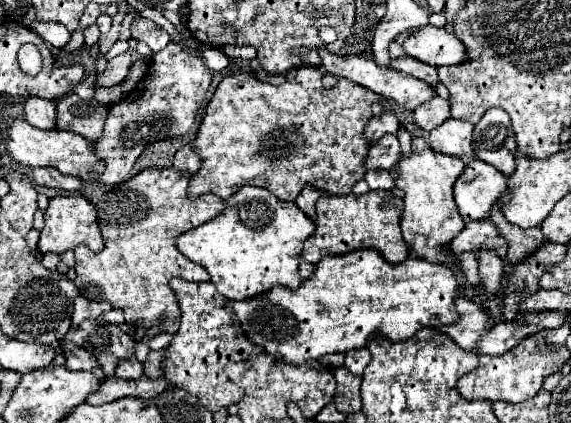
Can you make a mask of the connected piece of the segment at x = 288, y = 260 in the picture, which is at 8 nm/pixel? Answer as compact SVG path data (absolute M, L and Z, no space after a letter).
M242 187L236 195L232 195L224 203L226 203L226 209L222 211L222 215L180 235L178 249L190 261L202 265L210 273L218 293L222 293L232 301L244 301L244 299L262 295L270 291L272 285L298 289L298 285L302 283L302 277L298 271L302 261L302 243L306 241L306 237L314 235L316 231L314 221L308 219L306 213L302 213L302 209L298 209L294 203L282 201L262 187Z

